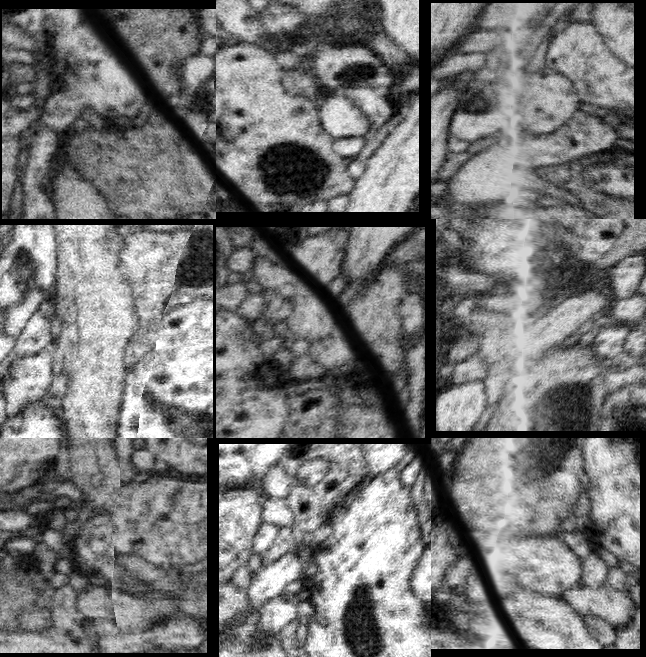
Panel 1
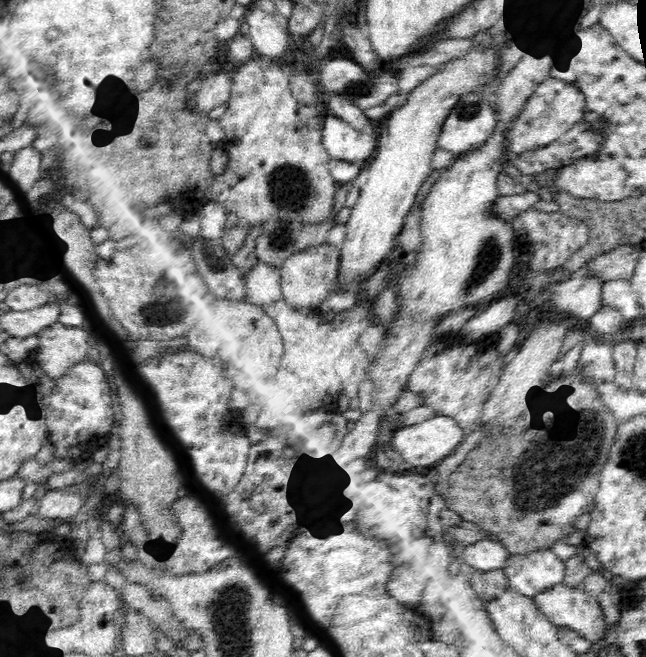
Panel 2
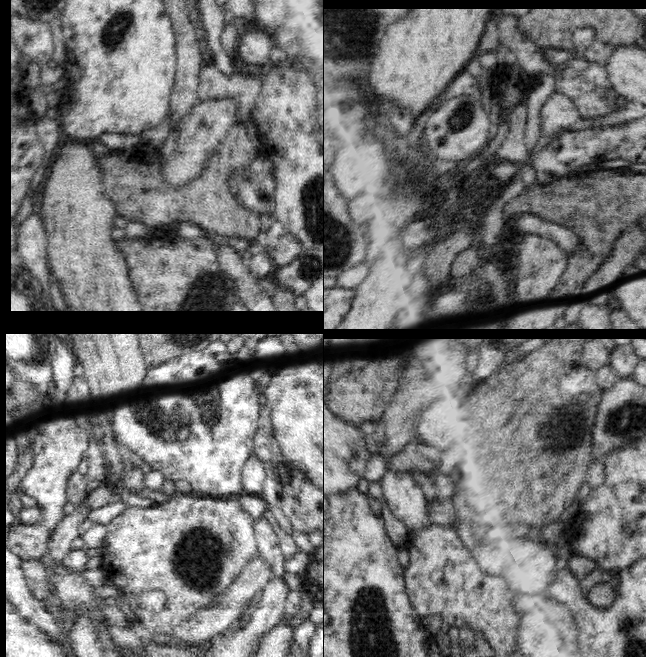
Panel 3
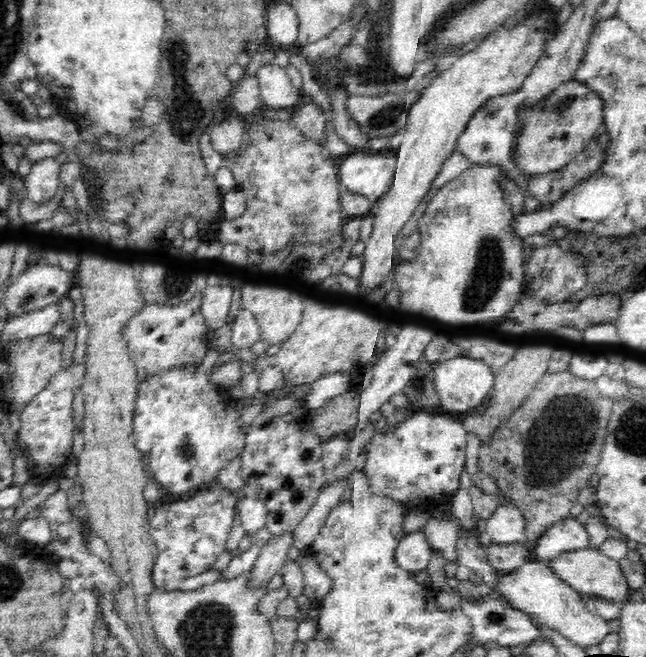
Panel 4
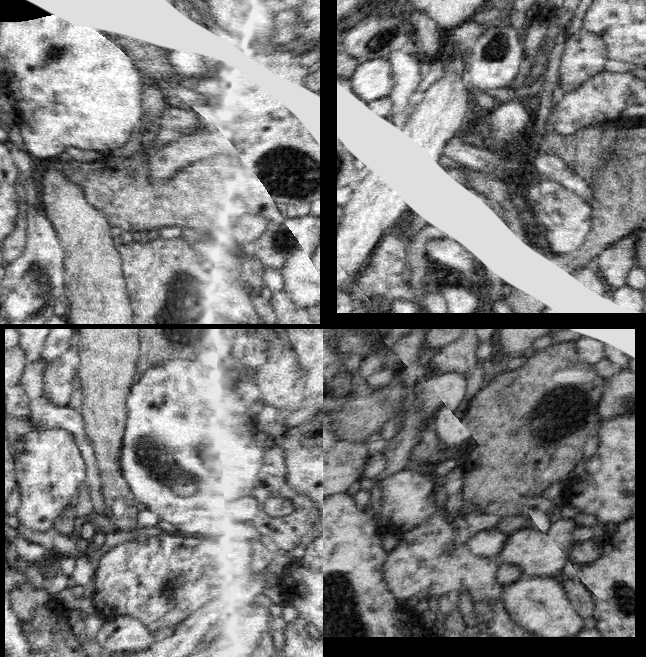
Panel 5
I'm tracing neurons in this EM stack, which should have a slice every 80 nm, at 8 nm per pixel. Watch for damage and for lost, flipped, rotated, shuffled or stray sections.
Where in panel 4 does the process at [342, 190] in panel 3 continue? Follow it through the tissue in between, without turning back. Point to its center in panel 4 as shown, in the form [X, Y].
[373, 175]

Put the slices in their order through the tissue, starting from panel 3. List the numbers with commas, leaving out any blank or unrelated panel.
3, 5, 1, 2, 4

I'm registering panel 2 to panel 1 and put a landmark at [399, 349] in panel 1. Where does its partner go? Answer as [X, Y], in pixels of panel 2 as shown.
[366, 379]

